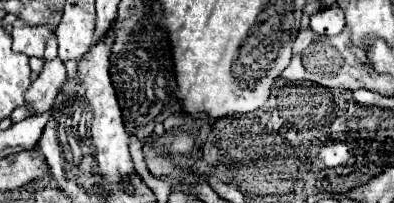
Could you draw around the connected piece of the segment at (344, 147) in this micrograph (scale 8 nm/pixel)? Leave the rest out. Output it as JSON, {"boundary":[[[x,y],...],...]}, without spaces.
{"boundary":[[[335,141],[335,143],[327,145],[327,147],[323,147],[319,151],[319,157],[325,163],[325,167],[337,167],[337,165],[343,165],[351,157],[351,153],[353,153],[351,145]]]}

